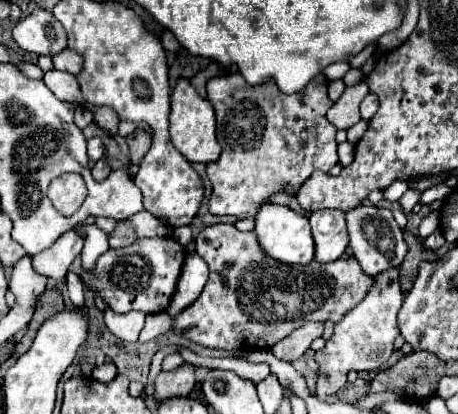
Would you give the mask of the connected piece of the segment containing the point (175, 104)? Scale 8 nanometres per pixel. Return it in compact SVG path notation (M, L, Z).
M178 79L172 91L172 113L170 113L170 139L172 145L192 163L212 163L220 157L222 147L216 141L216 119L214 107L208 99L202 99L188 79Z

